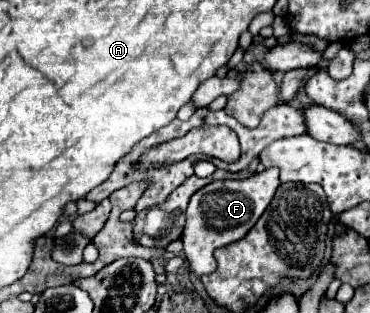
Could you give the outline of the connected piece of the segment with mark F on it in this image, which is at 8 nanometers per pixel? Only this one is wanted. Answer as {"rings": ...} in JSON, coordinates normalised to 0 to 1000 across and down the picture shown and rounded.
{"rings":[[[735,534],[654,578],[573,578],[557,597],[535,604],[514,636],[503,674],[503,719],[492,744],[508,866],[535,885],[578,872],[584,866],[578,802],[589,789],[611,789],[654,764],[719,674],[751,597],[757,597],[751,540]]]}

